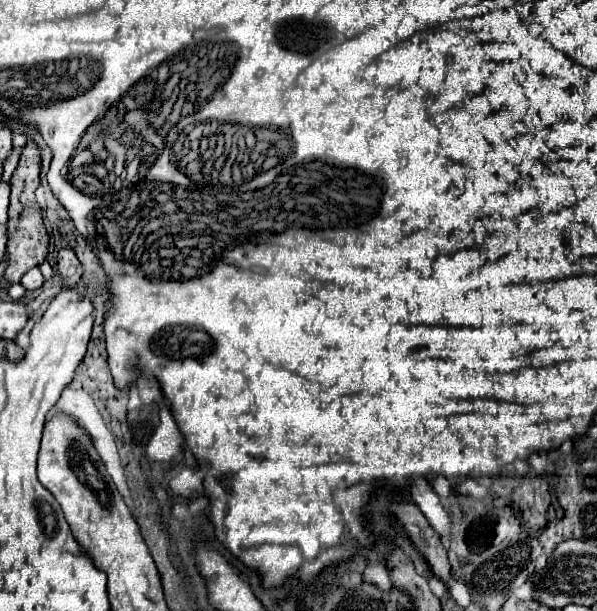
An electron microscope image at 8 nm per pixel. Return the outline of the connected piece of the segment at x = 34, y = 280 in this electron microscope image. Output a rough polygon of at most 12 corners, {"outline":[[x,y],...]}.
{"outline":[[37,267],[23,275],[21,285],[35,291],[43,285],[43,275]]}

